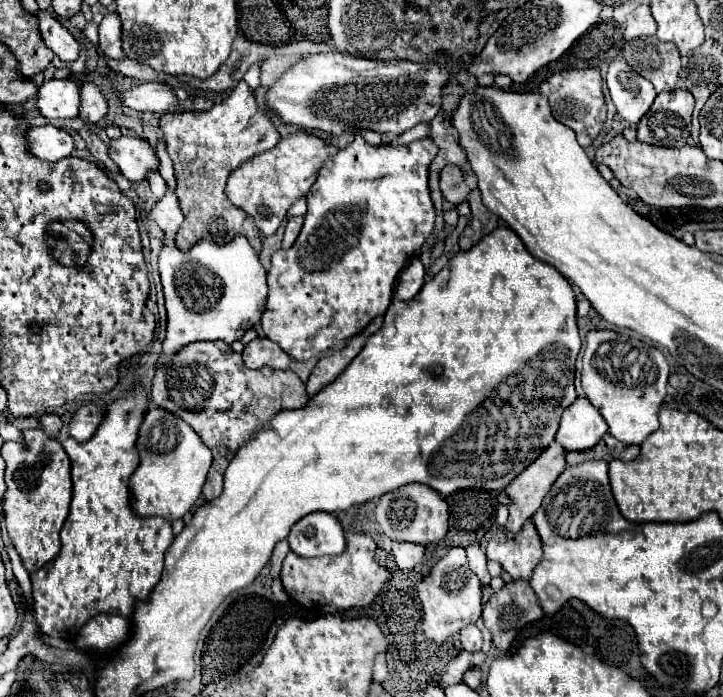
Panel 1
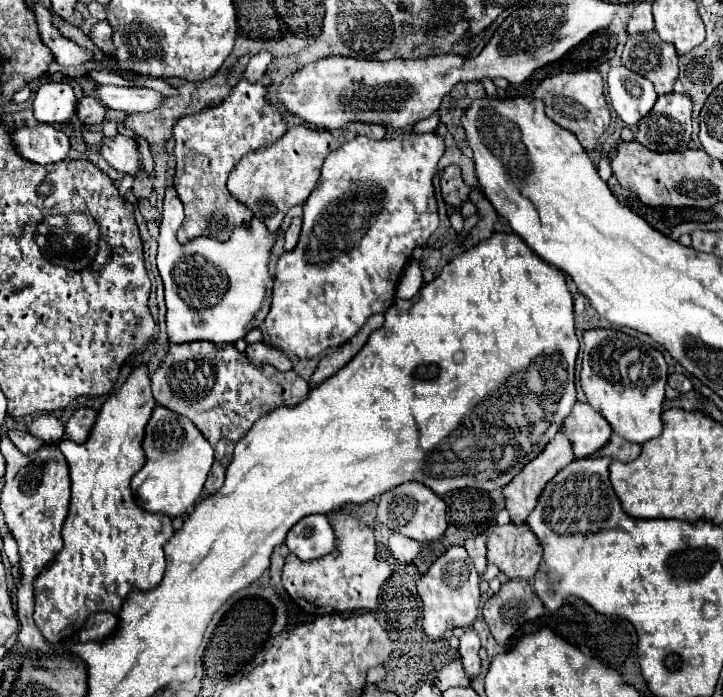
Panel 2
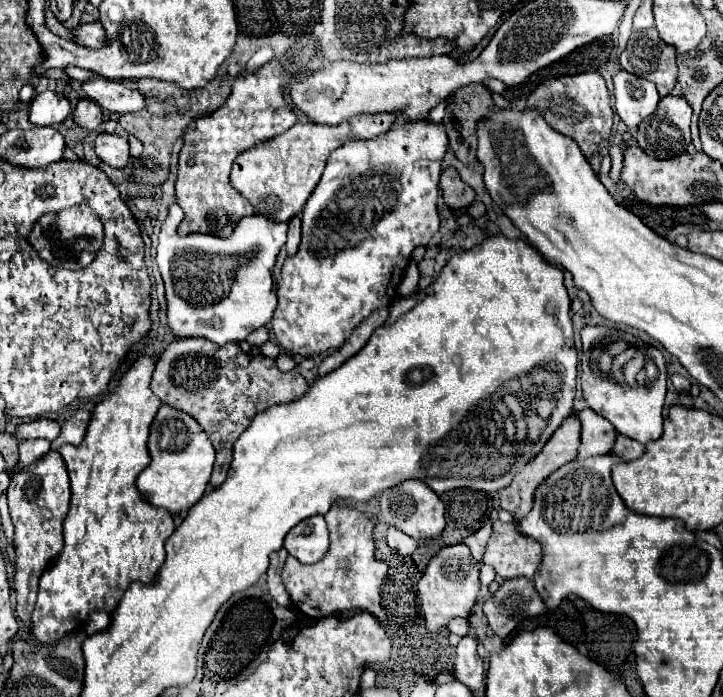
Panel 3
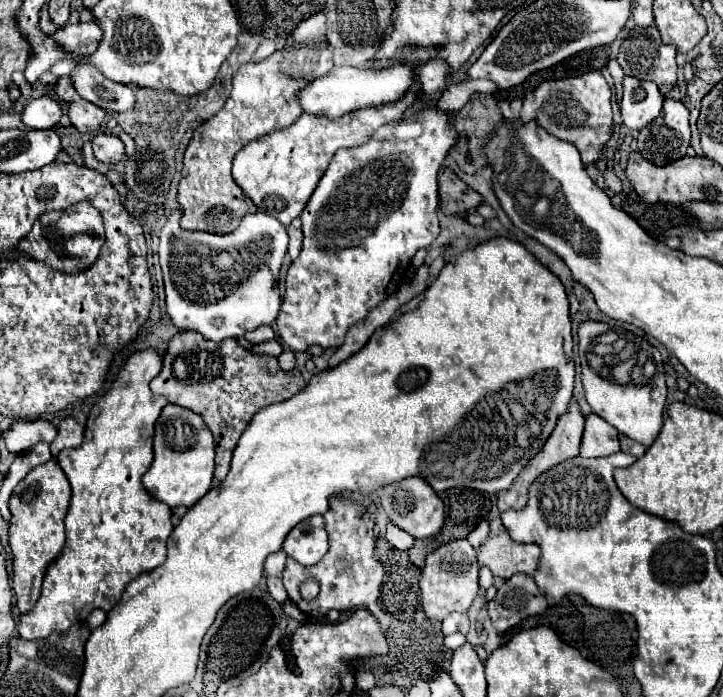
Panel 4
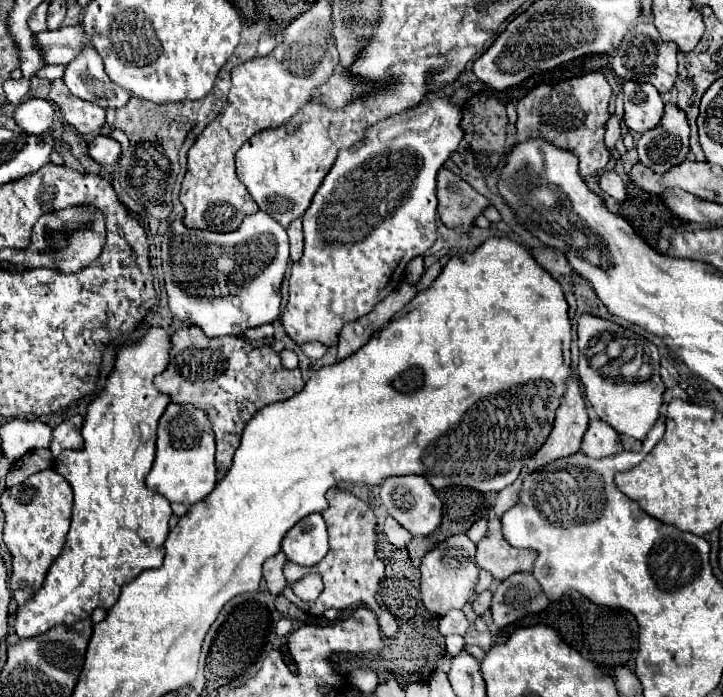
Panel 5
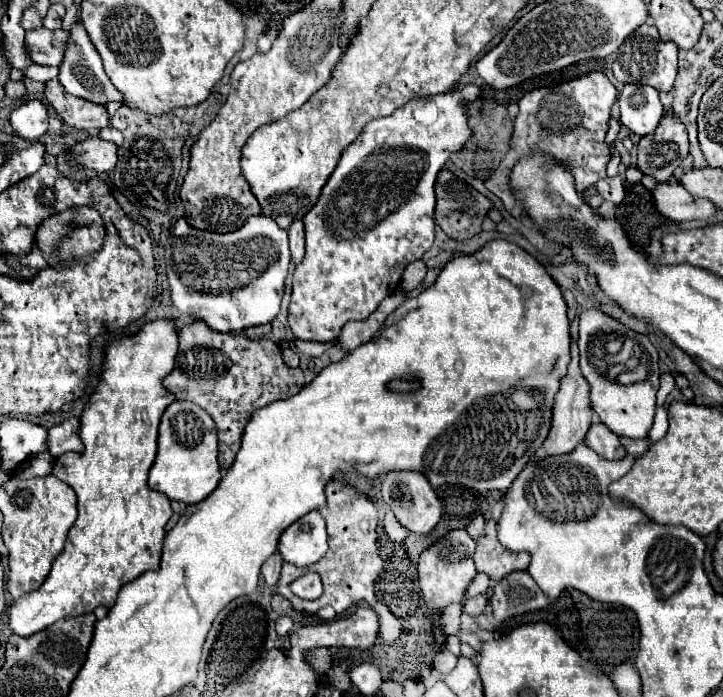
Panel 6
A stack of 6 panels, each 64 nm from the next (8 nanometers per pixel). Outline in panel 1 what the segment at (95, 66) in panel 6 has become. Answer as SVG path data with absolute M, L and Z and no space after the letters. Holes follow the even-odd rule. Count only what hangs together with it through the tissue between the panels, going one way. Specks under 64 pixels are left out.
M152 82L152 84L140 84L134 86L132 90L124 90L124 92L114 92L122 104L126 104L132 110L148 110L154 114L164 114L172 108L178 106L178 98L176 92L170 84L160 84L160 82Z

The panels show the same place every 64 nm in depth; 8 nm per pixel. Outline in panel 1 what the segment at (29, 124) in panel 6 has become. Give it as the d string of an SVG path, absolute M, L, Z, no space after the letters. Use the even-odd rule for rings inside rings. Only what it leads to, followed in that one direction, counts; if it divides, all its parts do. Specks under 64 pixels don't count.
M46 80L38 92L38 110L46 118L74 118L80 112L80 86L74 80Z

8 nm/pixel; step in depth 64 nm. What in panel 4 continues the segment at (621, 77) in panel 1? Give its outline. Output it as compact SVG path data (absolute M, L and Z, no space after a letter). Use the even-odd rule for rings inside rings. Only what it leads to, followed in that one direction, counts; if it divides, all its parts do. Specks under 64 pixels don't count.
M624 76L622 80L622 102L620 114L624 126L630 130L640 130L652 122L662 110L664 96L652 82L636 80L634 76Z

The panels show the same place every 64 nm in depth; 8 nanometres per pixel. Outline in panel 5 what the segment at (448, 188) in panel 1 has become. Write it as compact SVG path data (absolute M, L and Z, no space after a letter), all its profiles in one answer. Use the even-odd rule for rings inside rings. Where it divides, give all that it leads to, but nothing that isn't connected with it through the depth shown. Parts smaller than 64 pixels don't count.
M442 168L438 172L438 218L450 226L468 230L474 226L474 218L482 214L482 210L488 206L488 200L478 194L468 182L464 182L460 176L450 172L448 168Z

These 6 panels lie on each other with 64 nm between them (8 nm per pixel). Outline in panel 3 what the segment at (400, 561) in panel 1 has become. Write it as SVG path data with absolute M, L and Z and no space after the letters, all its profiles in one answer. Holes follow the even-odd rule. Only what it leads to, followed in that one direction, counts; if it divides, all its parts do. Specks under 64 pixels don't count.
M390 526L388 528L388 536L386 536L386 542L388 542L388 546L394 550L394 552L398 552L400 556L412 556L414 554L414 550L416 550L416 540L414 538L410 538L408 534L404 534L404 532L400 532L398 528L394 528L394 526Z

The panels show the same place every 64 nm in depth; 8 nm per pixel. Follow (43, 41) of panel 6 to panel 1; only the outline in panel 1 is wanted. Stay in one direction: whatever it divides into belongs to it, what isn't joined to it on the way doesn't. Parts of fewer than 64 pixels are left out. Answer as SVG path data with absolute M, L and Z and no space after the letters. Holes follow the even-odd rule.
M114 12L106 14L104 20L100 22L100 50L104 52L104 56L112 58L112 60L126 60L122 44L120 44L120 16L116 16Z

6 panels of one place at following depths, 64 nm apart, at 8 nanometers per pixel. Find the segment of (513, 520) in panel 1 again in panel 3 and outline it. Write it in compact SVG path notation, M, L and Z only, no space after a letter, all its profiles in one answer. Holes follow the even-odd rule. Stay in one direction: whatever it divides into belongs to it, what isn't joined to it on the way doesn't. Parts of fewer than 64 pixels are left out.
M570 414L564 424L552 434L552 438L548 440L548 444L542 448L540 456L536 456L534 460L530 460L518 474L516 480L512 480L512 484L504 490L500 490L500 506L504 510L508 510L516 520L522 520L530 508L532 508L532 496L536 492L536 488L546 480L546 476L550 476L552 472L556 472L556 468L572 462L576 458L576 450L578 450L578 442L580 442L580 424L574 418L574 414Z

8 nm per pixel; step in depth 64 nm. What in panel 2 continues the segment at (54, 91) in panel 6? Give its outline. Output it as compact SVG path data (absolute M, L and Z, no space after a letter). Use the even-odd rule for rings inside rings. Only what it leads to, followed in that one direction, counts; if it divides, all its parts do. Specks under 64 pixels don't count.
M82 96L76 104L76 114L82 124L96 126L96 124L104 122L106 108L104 108L104 104L100 104L100 100L96 100L96 96Z

